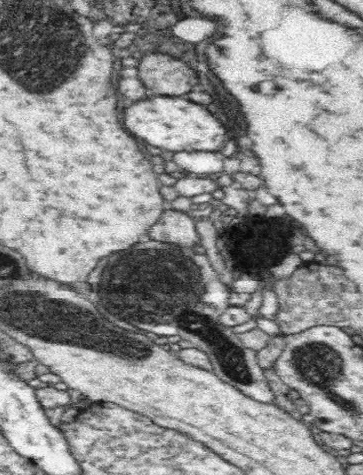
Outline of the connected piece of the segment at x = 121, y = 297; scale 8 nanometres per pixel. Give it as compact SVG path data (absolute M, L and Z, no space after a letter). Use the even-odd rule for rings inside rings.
M146 241L146 243L138 243L138 247L130 247L128 251L120 251L118 255L112 255L108 259L108 265L100 279L99 301L102 303L102 307L108 309L110 313L114 313L114 316L124 319L134 327L144 329L148 333L180 335L182 339L189 341L191 347L196 347L208 355L213 372L222 382L229 383L255 401L270 403L274 399L274 394L264 376L264 370L258 365L257 352L248 349L232 327L222 325L220 311L214 309L214 307L230 307L231 293L232 289L218 280L218 274L212 268L206 254L195 253L192 248L186 246L161 241ZM188 313L196 313L196 315L192 315L192 323L196 321L198 329L192 329L194 325L188 323Z

